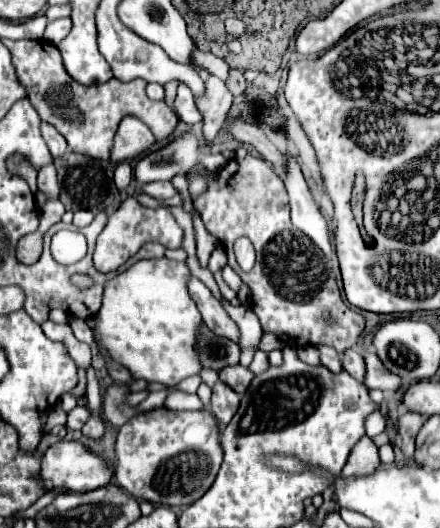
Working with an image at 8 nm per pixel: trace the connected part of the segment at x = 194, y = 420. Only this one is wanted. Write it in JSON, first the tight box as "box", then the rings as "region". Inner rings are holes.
{"box":[115,408,223,506],"region":[[[165,408],[143,412],[129,422],[125,422],[117,436],[117,464],[115,464],[115,482],[135,498],[149,500],[151,504],[167,504],[167,506],[189,506],[199,500],[215,480],[215,474],[223,462],[223,450],[219,444],[219,430],[215,424],[215,416],[209,410],[195,412],[171,412]]]}

